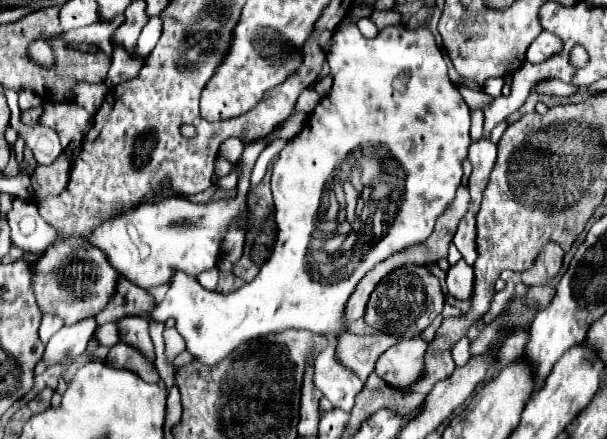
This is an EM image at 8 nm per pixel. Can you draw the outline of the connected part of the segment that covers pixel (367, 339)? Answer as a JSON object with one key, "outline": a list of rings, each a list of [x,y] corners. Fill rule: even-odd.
{"outline":[[[342,332],[336,338],[336,360],[340,360],[340,364],[356,372],[356,376],[366,382],[366,378],[374,370],[374,362],[378,360],[378,356],[396,342],[396,338],[386,334],[356,336],[350,332]]]}

